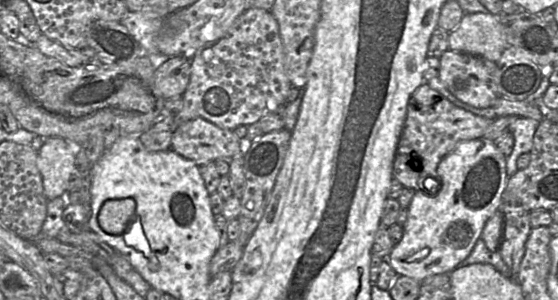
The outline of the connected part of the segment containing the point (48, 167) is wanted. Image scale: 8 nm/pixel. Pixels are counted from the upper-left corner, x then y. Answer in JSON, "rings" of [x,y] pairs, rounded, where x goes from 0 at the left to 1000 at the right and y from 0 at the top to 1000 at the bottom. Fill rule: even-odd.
{"rings":[[[108,457],[82,460],[68,503],[66,553],[86,670],[111,653],[134,560],[136,487]]]}

